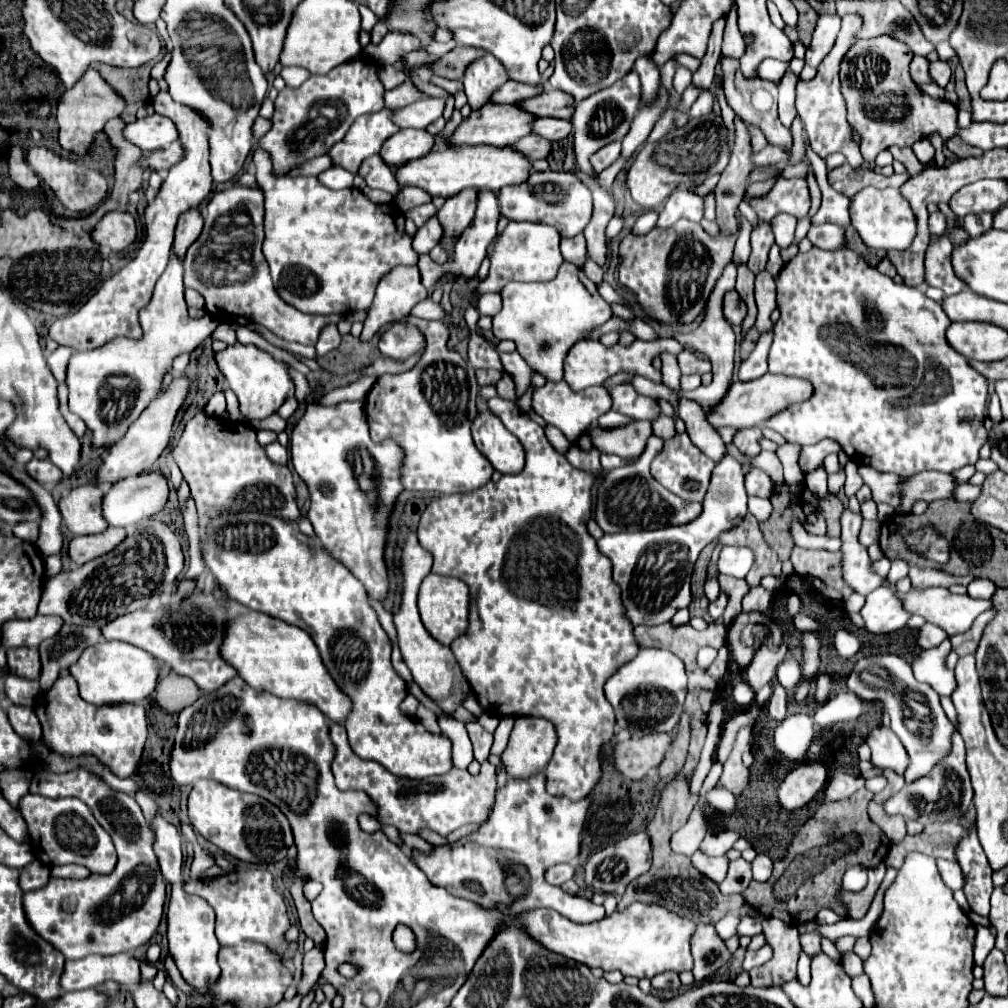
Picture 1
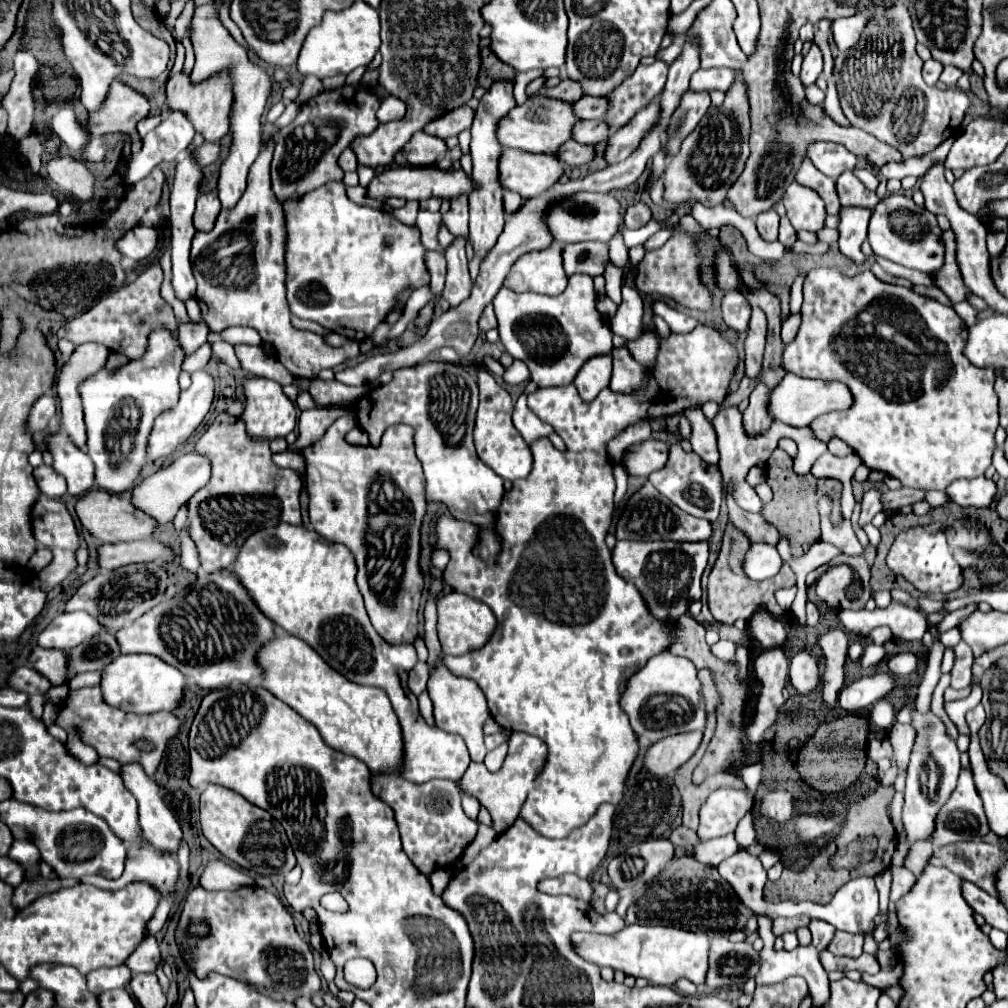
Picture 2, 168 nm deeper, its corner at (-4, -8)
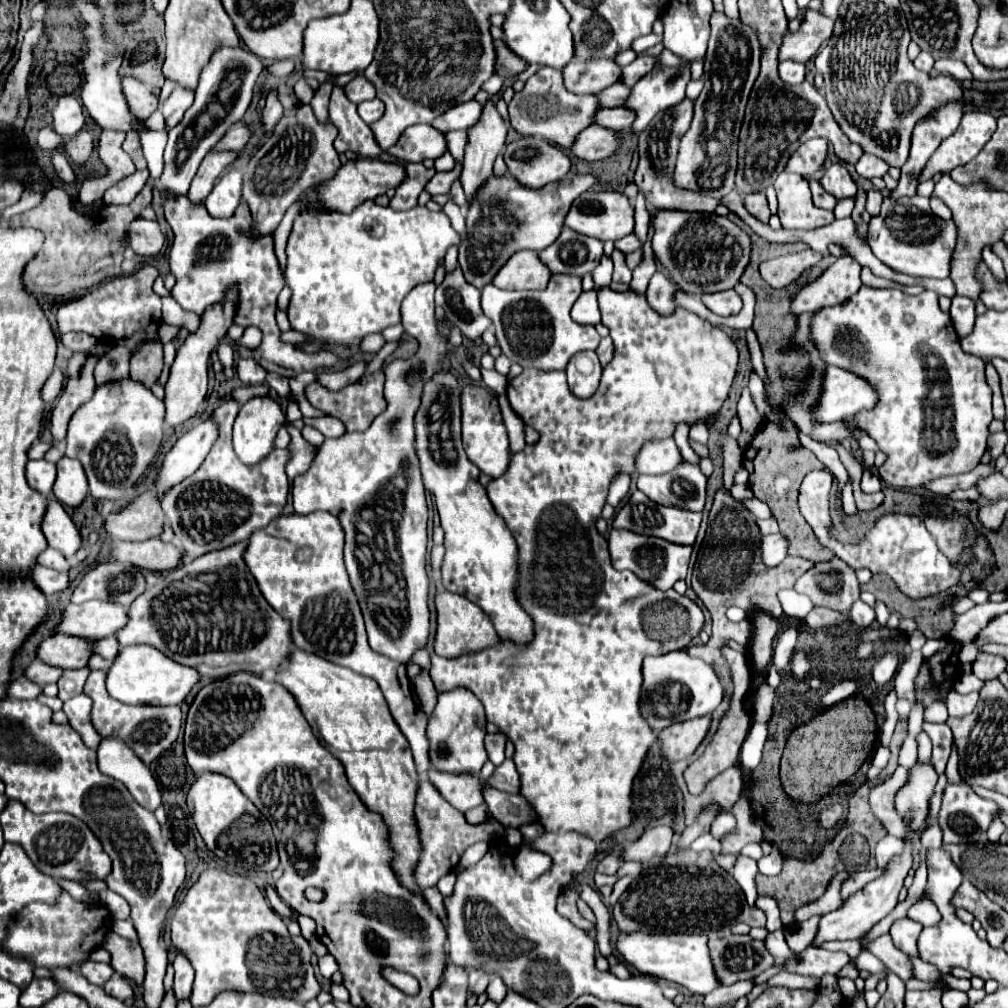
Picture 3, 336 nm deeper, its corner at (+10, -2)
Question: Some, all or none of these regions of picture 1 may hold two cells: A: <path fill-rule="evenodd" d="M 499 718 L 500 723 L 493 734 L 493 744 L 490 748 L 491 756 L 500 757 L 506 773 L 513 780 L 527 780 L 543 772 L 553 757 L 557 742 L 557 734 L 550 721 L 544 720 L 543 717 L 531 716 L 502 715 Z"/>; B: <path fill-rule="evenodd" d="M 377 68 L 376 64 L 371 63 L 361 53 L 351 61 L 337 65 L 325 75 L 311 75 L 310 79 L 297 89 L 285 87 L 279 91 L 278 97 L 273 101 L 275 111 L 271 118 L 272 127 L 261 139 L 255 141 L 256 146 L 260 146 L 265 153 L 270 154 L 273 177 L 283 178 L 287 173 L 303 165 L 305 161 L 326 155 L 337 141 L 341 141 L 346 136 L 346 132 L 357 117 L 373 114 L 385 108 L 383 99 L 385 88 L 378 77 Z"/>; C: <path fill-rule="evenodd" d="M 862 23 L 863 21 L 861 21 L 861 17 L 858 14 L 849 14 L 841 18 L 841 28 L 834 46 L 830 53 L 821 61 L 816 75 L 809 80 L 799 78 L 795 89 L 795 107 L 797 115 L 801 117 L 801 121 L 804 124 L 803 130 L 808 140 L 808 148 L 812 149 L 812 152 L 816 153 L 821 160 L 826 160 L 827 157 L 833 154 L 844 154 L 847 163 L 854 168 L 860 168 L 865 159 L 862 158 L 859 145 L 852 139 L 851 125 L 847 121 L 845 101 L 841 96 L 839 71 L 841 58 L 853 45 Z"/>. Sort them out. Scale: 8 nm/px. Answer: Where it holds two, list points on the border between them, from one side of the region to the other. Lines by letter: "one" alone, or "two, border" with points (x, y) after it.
A: two, border (516, 717), (509, 733), (507, 745), (499, 756)
B: one
C: one

